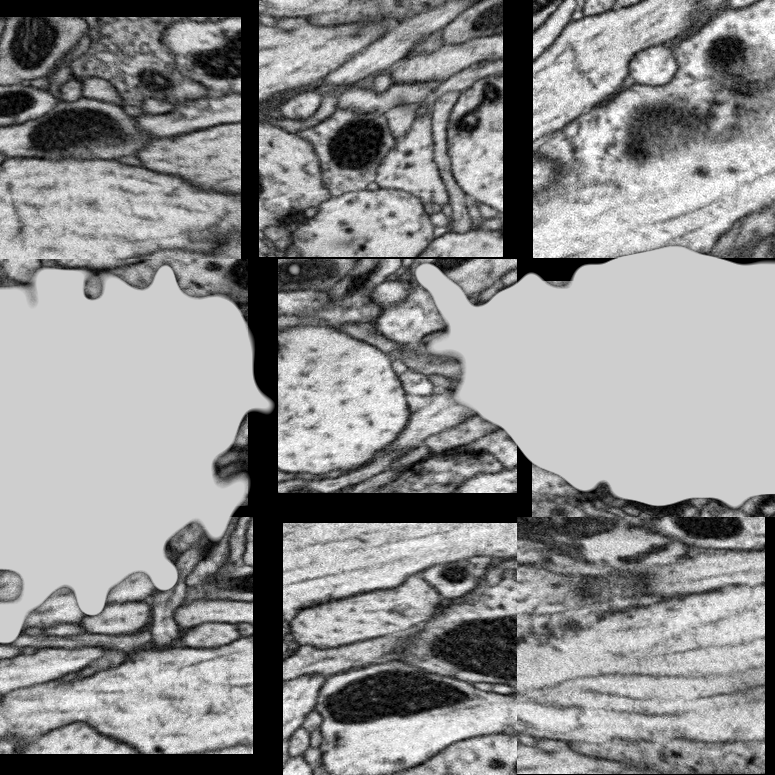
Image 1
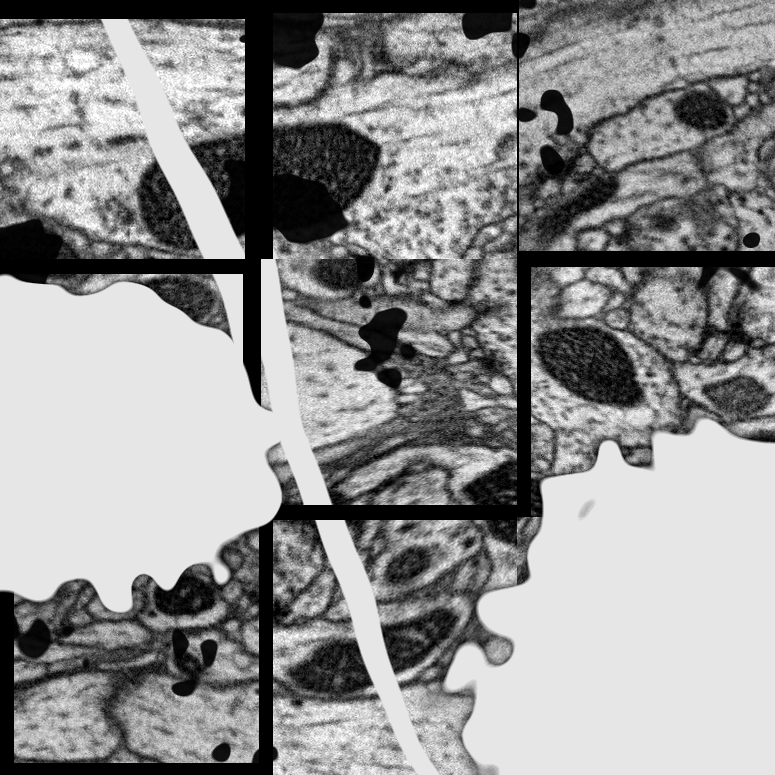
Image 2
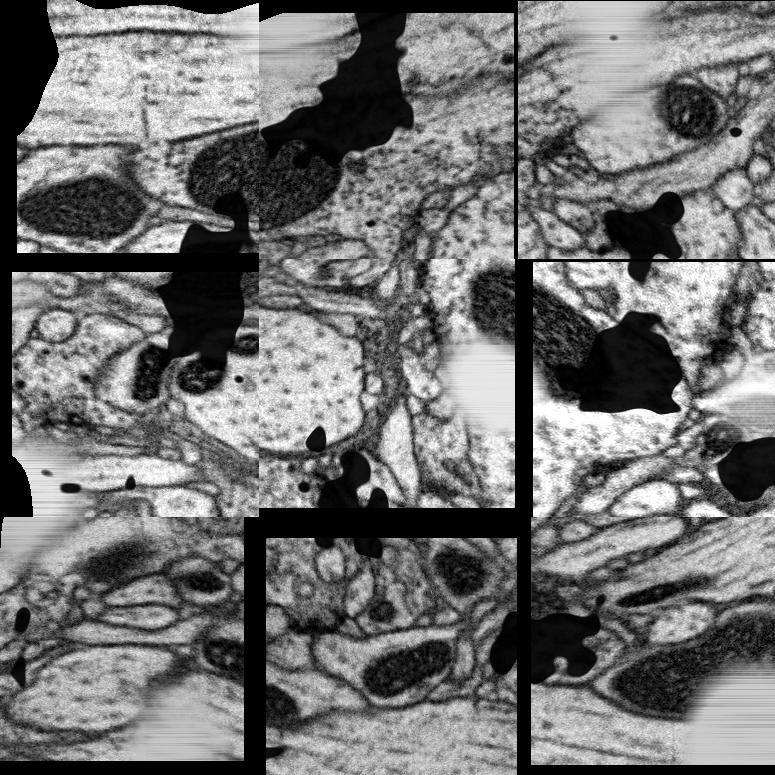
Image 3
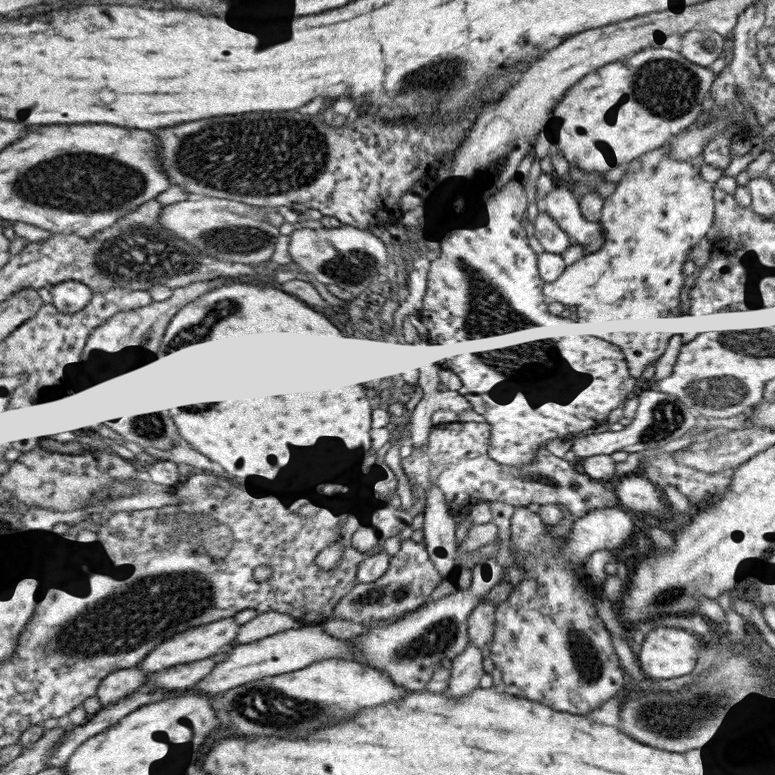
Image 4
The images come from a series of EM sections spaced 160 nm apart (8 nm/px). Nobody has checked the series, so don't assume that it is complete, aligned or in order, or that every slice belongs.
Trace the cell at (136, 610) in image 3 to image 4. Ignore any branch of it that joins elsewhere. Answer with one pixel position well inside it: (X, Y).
(181, 676)

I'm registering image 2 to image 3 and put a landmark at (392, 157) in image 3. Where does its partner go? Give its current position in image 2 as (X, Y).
(421, 167)

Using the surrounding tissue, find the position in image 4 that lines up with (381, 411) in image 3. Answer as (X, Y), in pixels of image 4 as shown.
(396, 437)

